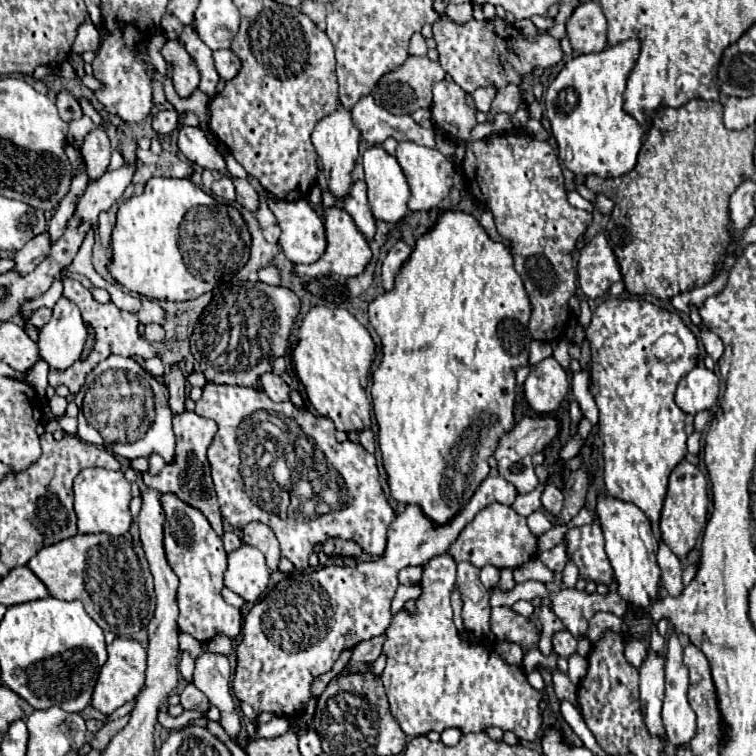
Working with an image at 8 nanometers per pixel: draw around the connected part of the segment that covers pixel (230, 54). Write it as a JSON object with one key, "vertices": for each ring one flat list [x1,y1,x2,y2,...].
{"vertices":[[215,50,213,60,223,80,231,80,241,70,241,60,237,60,237,54,233,50]]}

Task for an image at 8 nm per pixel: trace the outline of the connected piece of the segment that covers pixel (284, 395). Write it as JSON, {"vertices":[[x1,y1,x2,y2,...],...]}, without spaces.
{"vertices":[[267,372,261,376,261,382,259,382,259,388,273,400,273,402,283,402,289,398,289,386,283,382,281,376,273,374,273,372]]}

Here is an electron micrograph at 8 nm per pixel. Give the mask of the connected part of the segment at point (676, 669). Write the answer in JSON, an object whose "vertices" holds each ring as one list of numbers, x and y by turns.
{"vertices":[[677,633,668,640,665,656,665,698,663,698,663,726,667,740,673,746,689,746,689,740,697,732,697,718,687,702,687,670,683,666,683,646]]}

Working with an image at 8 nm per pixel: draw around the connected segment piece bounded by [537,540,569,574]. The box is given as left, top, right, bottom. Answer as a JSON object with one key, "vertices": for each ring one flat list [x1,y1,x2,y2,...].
{"vertices":[[561,540,555,548,541,552,537,558,539,558,549,570,561,574,563,568,565,568,565,564,567,564,567,560,569,560,569,554,567,554,567,542]]}

